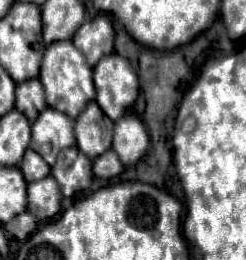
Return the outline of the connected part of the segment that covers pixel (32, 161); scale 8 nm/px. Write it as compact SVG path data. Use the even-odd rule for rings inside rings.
M27 149L25 157L23 157L21 171L25 175L25 181L31 183L31 181L37 181L37 179L43 179L45 175L49 175L51 167L43 161L43 157L39 153L35 153L33 149Z

